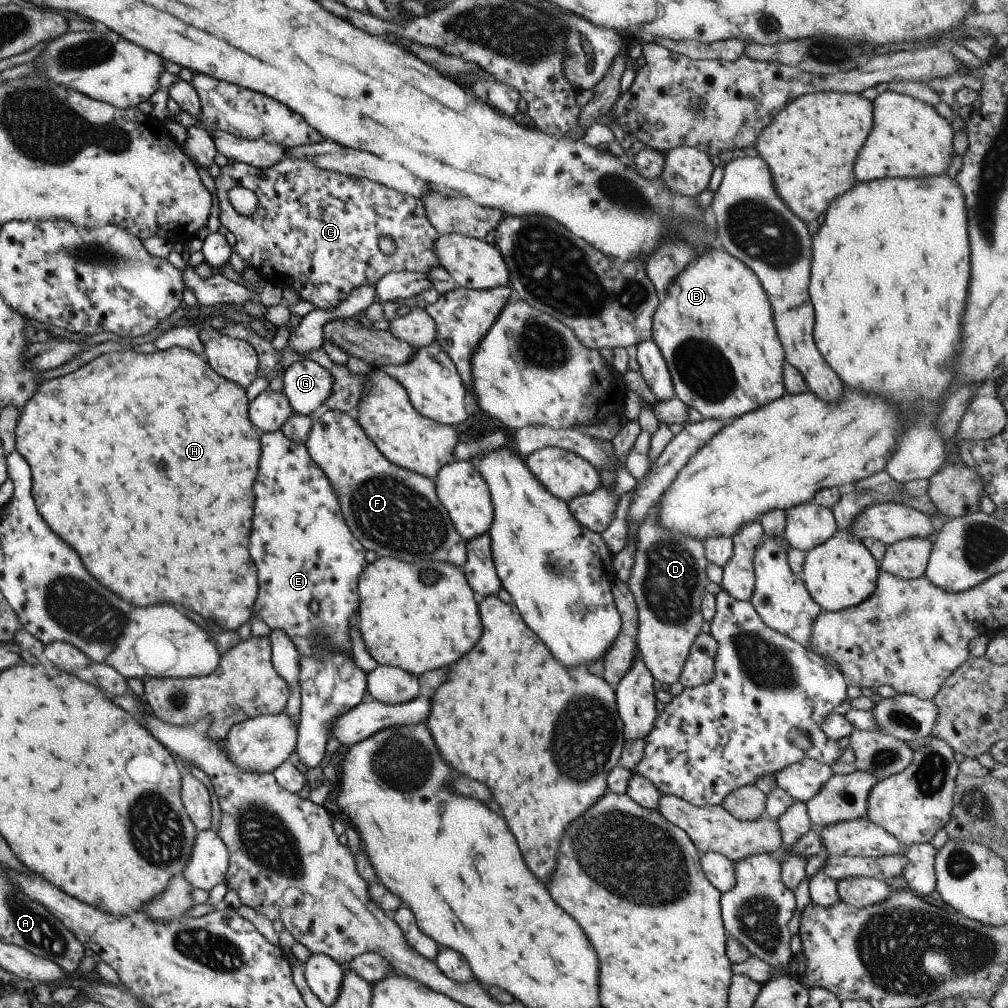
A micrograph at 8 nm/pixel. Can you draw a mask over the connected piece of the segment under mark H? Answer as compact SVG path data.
M171 347L162 351L149 349L146 353L134 353L132 349L111 351L93 358L93 360L87 362L73 372L56 378L46 379L38 384L34 393L26 400L26 403L19 412L18 421L14 428L14 450L17 451L17 454L22 456L23 460L29 465L31 477L30 493L33 497L37 512L43 517L45 524L51 529L51 532L59 536L63 542L66 542L79 555L87 572L95 578L99 584L102 584L105 588L109 588L109 590L115 592L121 600L125 600L125 602L129 602L129 604L133 604L133 606L149 606L149 604L167 602L167 604L183 606L183 608L185 608L185 604L187 604L189 610L193 610L195 614L199 614L202 618L211 620L211 622L214 622L222 630L235 631L237 627L247 622L253 615L252 606L258 591L256 568L253 562L251 562L249 554L247 554L247 538L249 538L249 524L251 524L251 512L253 512L253 492L251 492L251 486L253 486L258 471L258 460L261 449L260 438L255 433L255 430L251 428L252 424L248 419L247 409L247 399L244 389L234 382L219 376L216 372L213 372L213 369L207 364L205 358L187 349L181 347Z

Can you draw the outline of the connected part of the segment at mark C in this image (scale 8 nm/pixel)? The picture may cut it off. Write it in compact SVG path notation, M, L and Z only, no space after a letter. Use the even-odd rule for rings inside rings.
M283 158L277 161L275 164L268 166L267 168L258 169L249 166L245 163L238 163L234 161L232 164L226 164L221 168L221 175L214 180L216 185L216 197L217 206L219 208L219 222L223 231L229 231L235 237L235 243L232 250L235 251L241 260L248 263L248 266L253 268L263 281L271 282L273 286L279 286L279 288L293 288L300 296L300 300L306 300L314 304L315 308L329 309L335 308L337 303L341 302L354 288L357 286L374 284L382 278L384 274L390 272L409 271L410 273L423 273L428 274L431 267L438 266L438 260L435 256L432 246L434 240L438 237L437 231L429 224L424 211L421 200L413 198L407 194L401 194L395 189L387 188L387 186L370 181L365 178L350 177L347 175L340 175L333 171L323 170L317 168L311 161L302 161L297 159ZM233 187L243 187L251 192L255 193L257 197L257 208L256 211L248 217L237 214L231 208L227 198L227 191ZM381 236L387 236L393 242L394 252L391 255L385 255L379 249L377 242Z

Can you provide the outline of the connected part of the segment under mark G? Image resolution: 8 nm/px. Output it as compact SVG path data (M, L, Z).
M307 357L292 362L282 375L282 393L295 414L309 416L334 386L330 372Z

